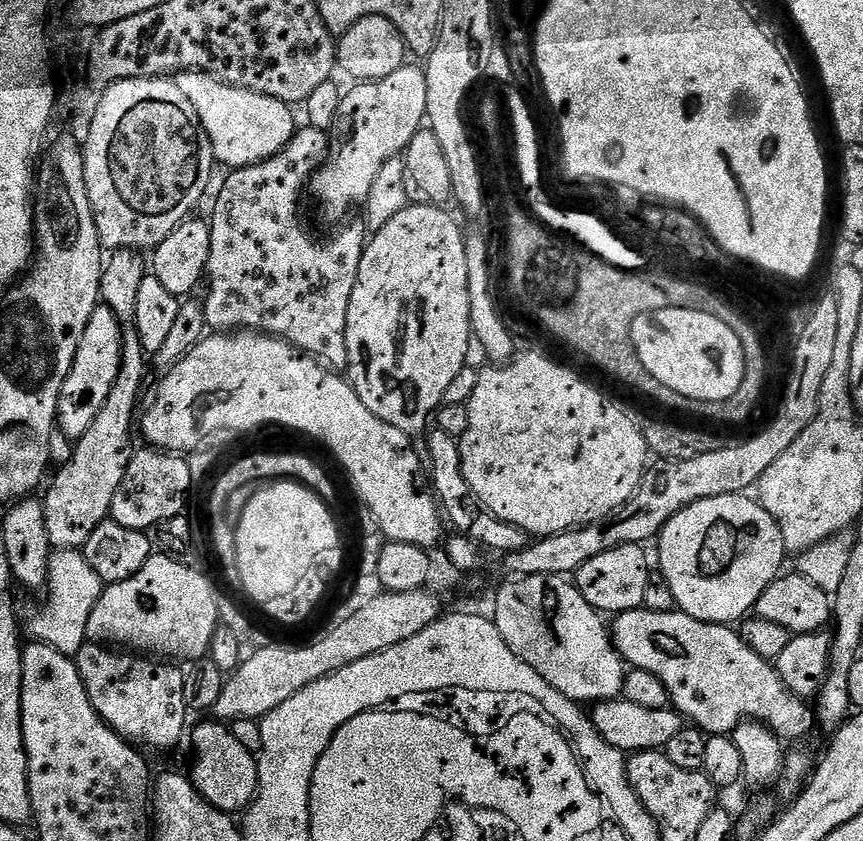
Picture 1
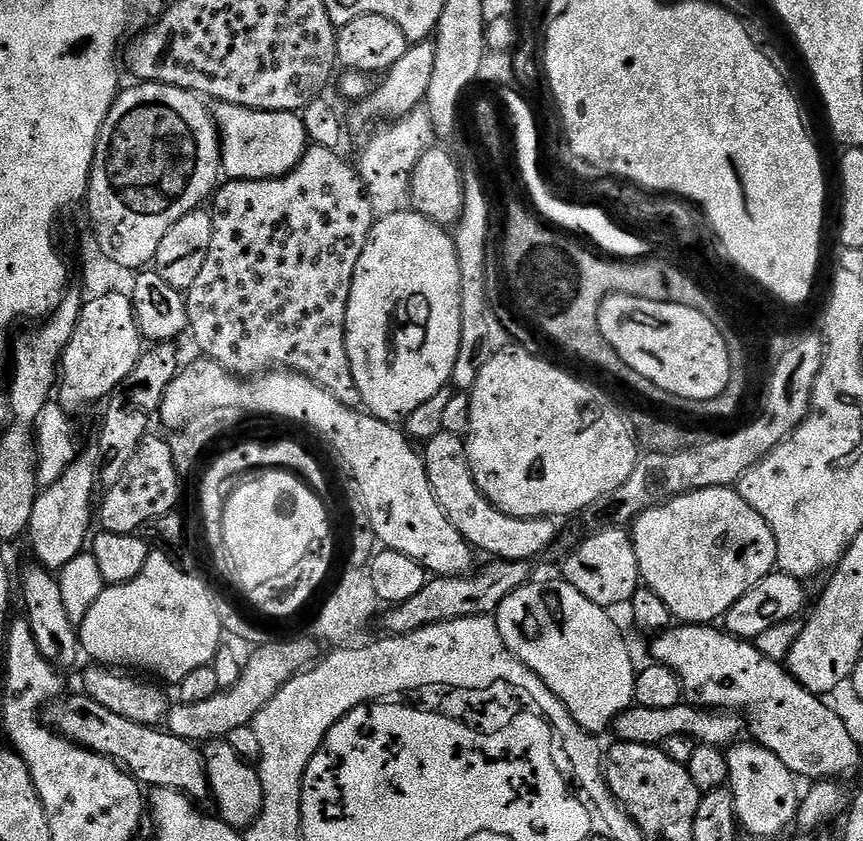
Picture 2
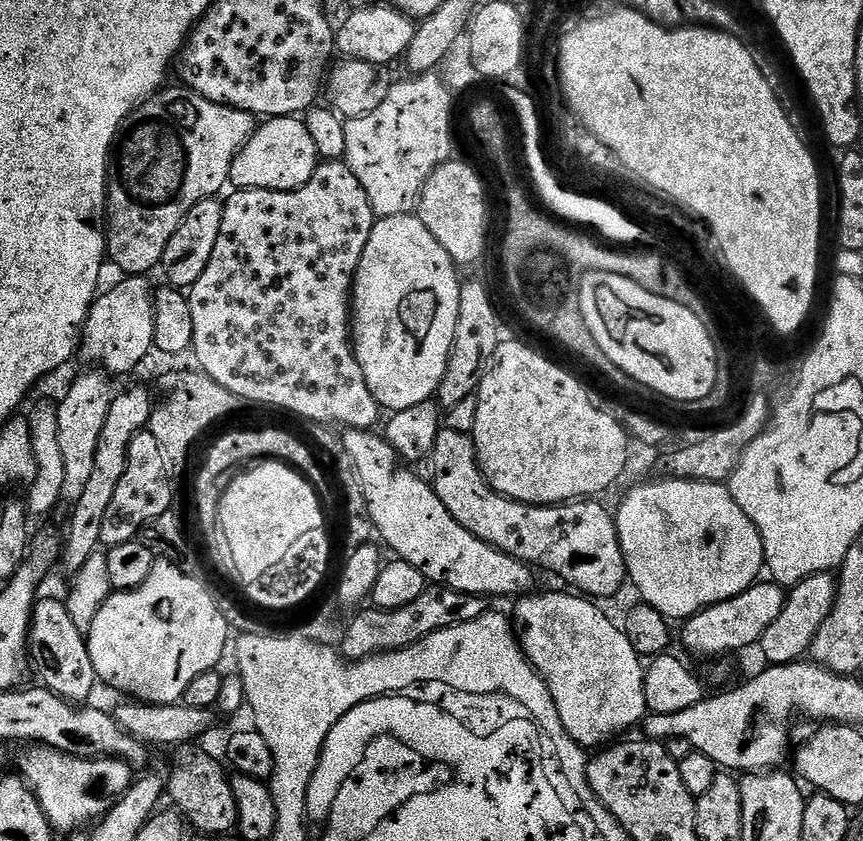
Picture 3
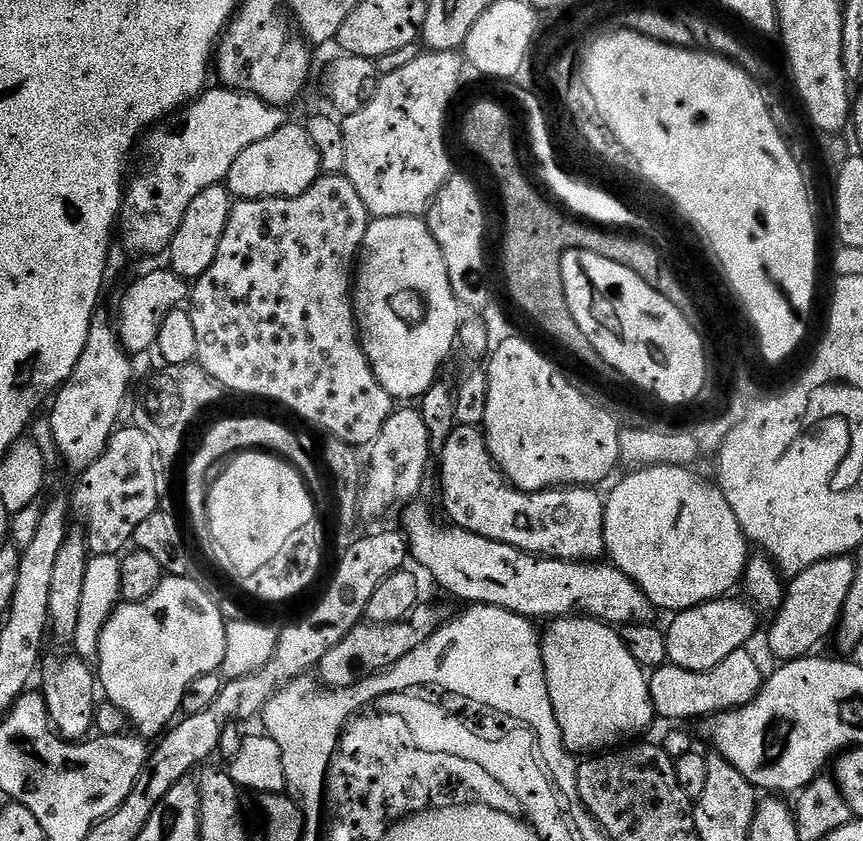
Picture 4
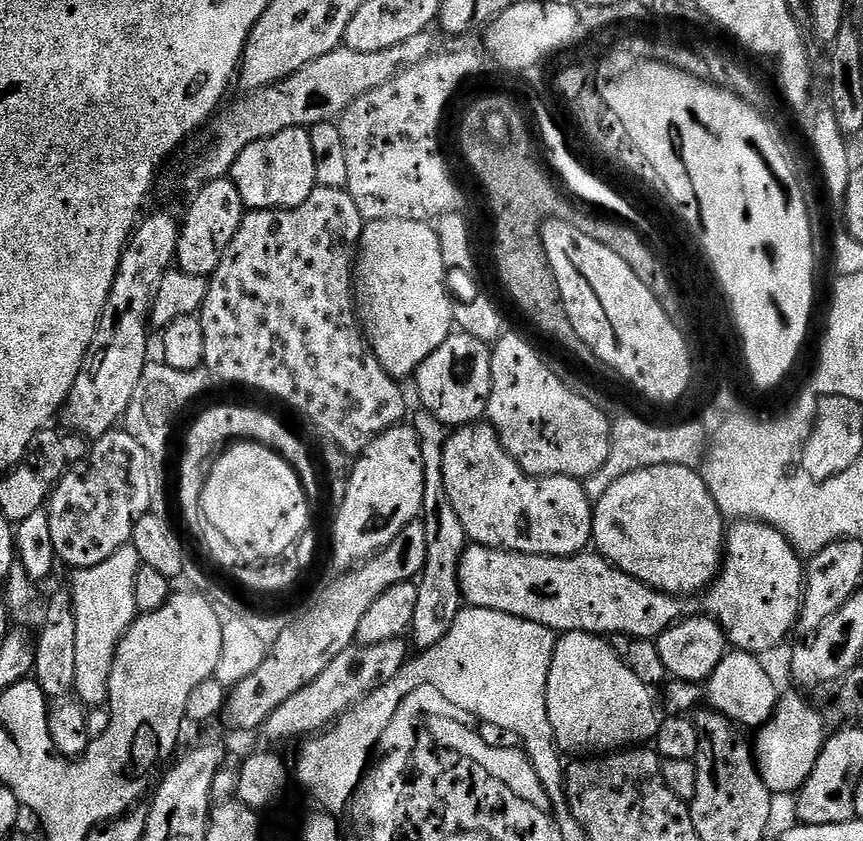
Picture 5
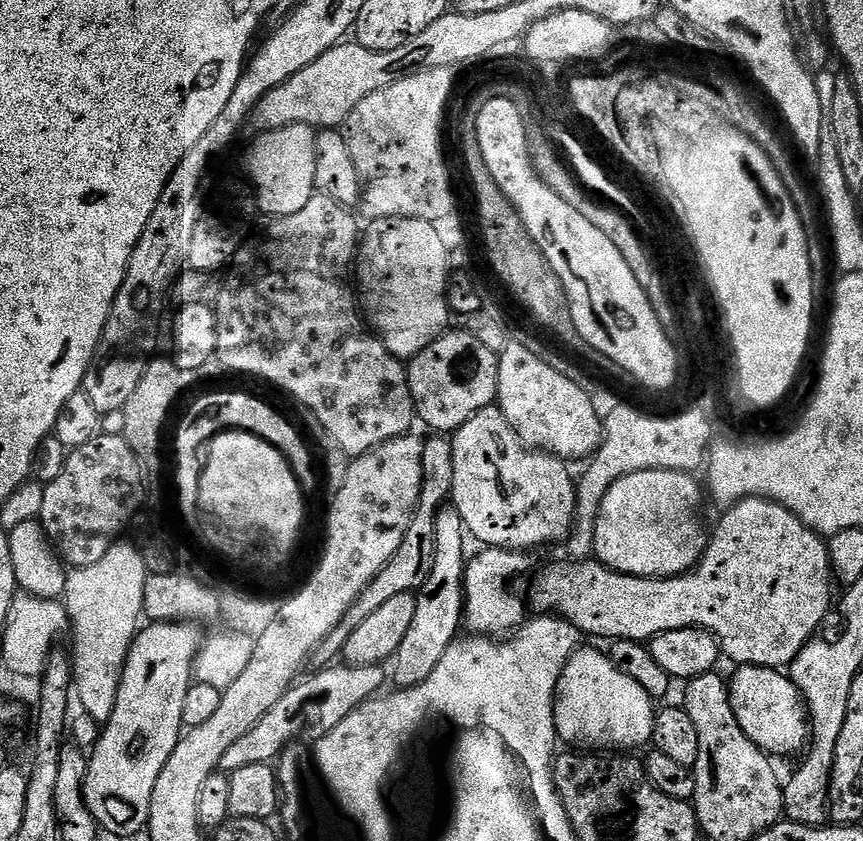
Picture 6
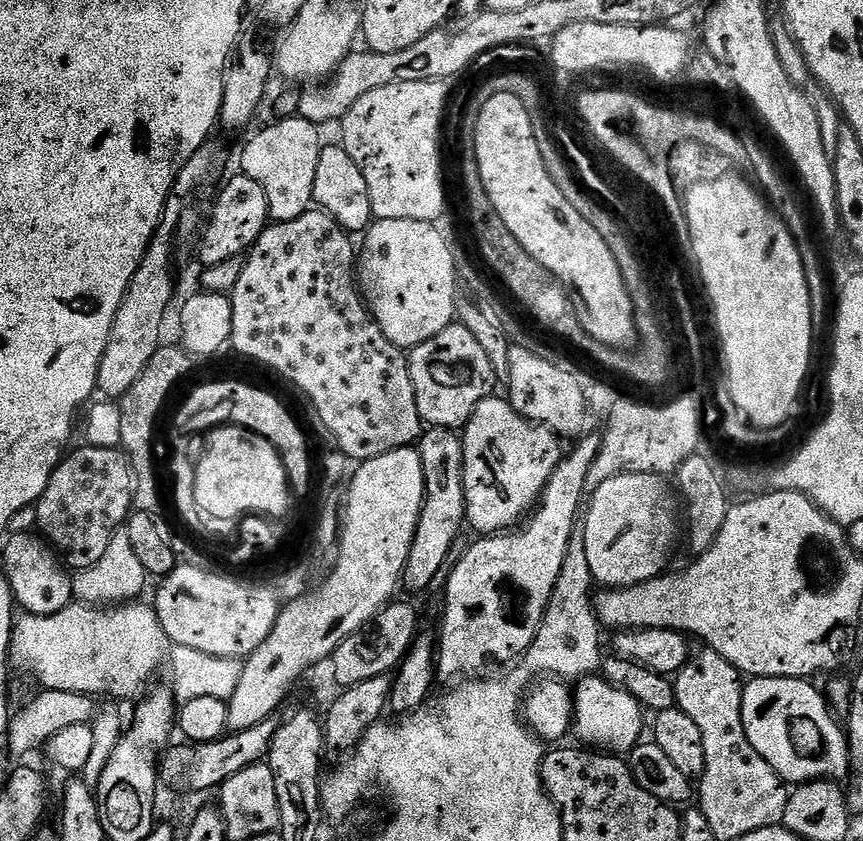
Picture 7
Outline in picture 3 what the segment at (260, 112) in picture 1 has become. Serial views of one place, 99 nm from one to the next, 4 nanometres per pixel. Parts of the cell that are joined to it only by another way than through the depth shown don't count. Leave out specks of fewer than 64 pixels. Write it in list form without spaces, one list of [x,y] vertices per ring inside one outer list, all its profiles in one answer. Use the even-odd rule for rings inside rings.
[[[273,116],[265,119],[253,132],[252,137],[244,143],[242,150],[234,158],[228,175],[231,187],[261,188],[289,192],[298,190],[310,182],[316,172],[318,157],[310,130],[306,130],[303,119],[296,116]]]

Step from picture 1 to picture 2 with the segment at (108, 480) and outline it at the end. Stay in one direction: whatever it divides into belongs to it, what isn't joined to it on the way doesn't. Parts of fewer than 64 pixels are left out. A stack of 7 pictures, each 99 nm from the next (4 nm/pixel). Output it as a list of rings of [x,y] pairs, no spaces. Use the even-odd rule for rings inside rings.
[[[92,446],[77,455],[60,480],[45,487],[37,495],[26,533],[27,539],[32,539],[35,563],[49,570],[62,570],[73,558],[85,551],[94,528],[94,501],[97,499],[99,474],[100,449]]]

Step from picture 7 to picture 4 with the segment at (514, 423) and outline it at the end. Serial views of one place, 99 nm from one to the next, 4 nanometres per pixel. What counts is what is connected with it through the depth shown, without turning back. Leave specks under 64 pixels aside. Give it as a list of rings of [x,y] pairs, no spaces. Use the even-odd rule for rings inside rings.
[[[461,424],[446,438],[446,446],[438,453],[440,460],[440,496],[444,499],[447,519],[455,527],[464,528],[470,534],[478,534],[487,540],[502,542],[506,546],[521,548],[524,552],[539,554],[549,560],[574,560],[596,562],[604,551],[604,501],[592,486],[565,486],[547,488],[541,492],[524,492],[512,484],[494,462],[479,427]]]

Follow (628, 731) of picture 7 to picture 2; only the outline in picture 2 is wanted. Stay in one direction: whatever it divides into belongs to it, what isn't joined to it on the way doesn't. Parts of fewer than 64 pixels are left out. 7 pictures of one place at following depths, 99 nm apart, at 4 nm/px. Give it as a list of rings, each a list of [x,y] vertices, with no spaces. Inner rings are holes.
[[[563,578],[544,580],[541,584],[529,582],[514,590],[494,614],[502,642],[518,659],[544,683],[574,718],[579,728],[601,734],[613,727],[623,712],[633,707],[636,698],[637,665],[632,665],[628,644],[620,628],[605,609],[599,608],[586,594],[578,594]]]

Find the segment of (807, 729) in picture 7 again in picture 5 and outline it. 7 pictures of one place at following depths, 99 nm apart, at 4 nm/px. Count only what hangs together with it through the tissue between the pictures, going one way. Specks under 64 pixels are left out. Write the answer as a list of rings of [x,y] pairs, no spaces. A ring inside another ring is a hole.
[[[725,652],[722,662],[718,662],[714,674],[708,677],[703,685],[704,696],[708,699],[707,707],[711,711],[720,712],[745,729],[756,730],[766,723],[776,712],[778,691],[776,692],[776,684],[772,681],[771,674],[764,669],[764,664],[760,660],[763,659],[759,655],[750,652]]]

